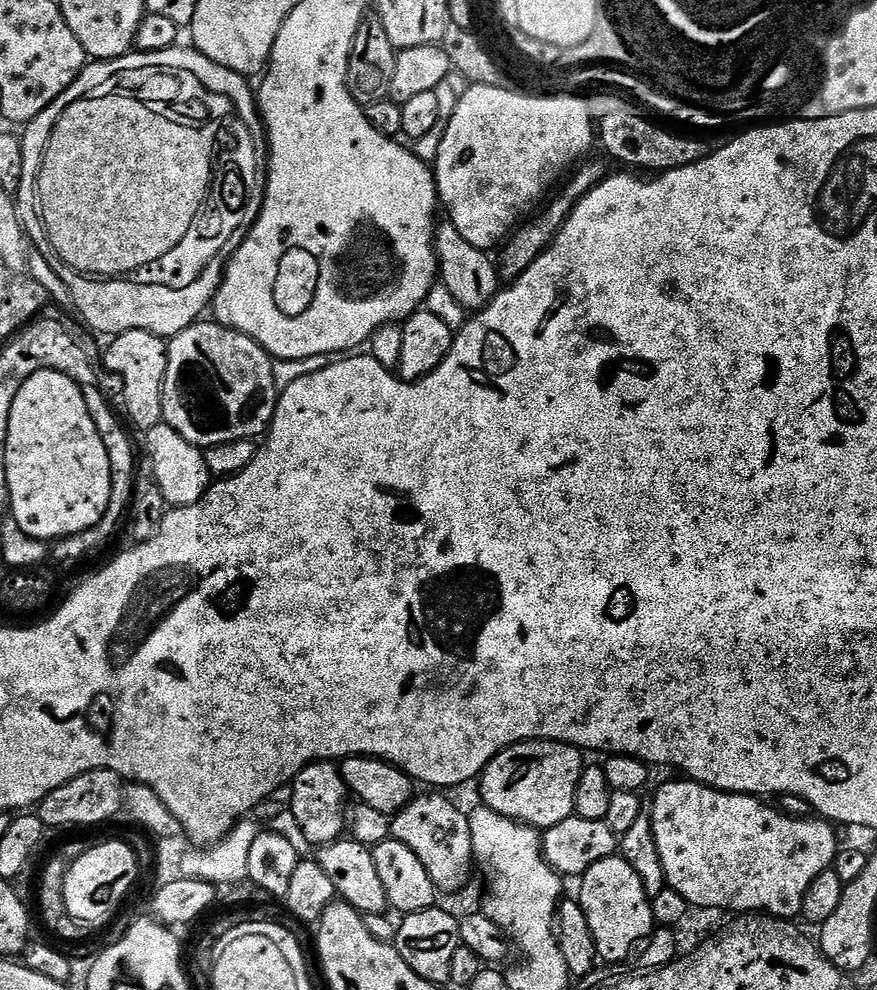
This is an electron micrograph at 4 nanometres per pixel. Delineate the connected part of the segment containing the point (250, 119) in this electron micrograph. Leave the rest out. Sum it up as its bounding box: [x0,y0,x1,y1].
[23,46,266,338]

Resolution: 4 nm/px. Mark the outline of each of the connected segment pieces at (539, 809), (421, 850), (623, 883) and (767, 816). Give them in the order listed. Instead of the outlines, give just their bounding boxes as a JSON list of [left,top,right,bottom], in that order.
[[479,740,586,830],[390,791,474,893],[578,854,654,964],[652,778,838,920]]

